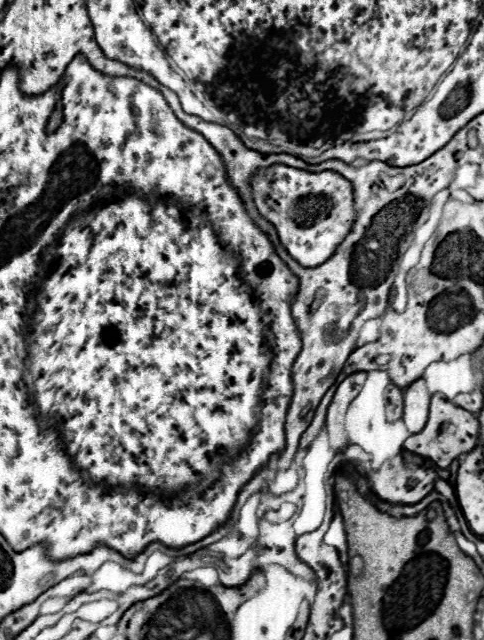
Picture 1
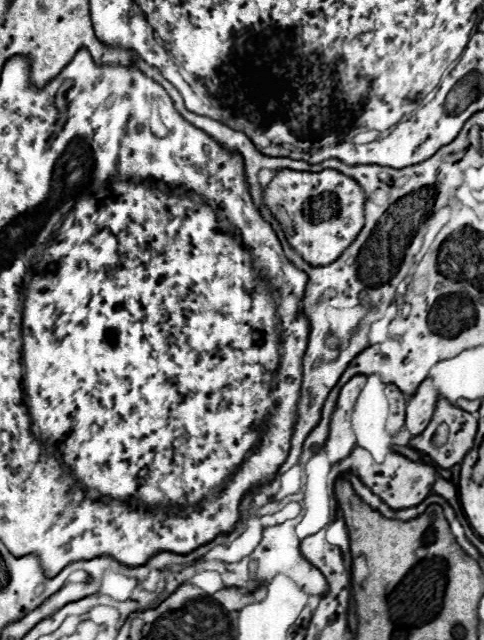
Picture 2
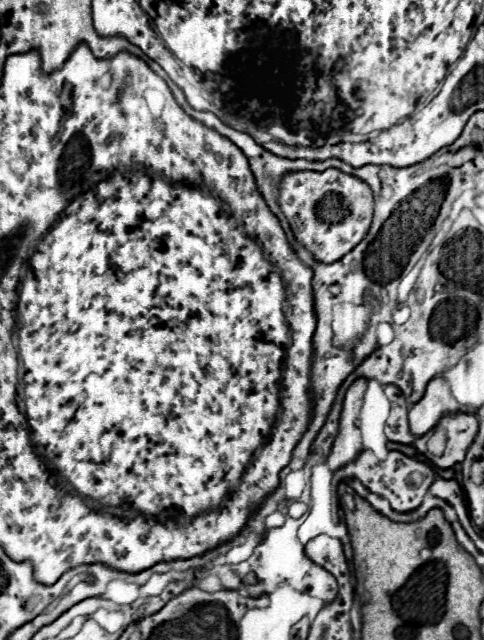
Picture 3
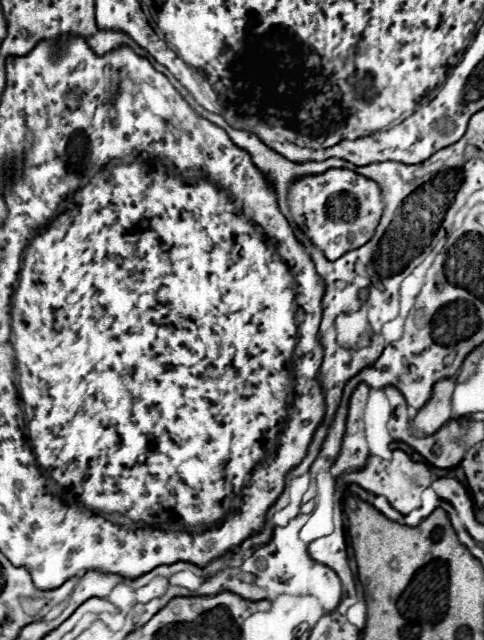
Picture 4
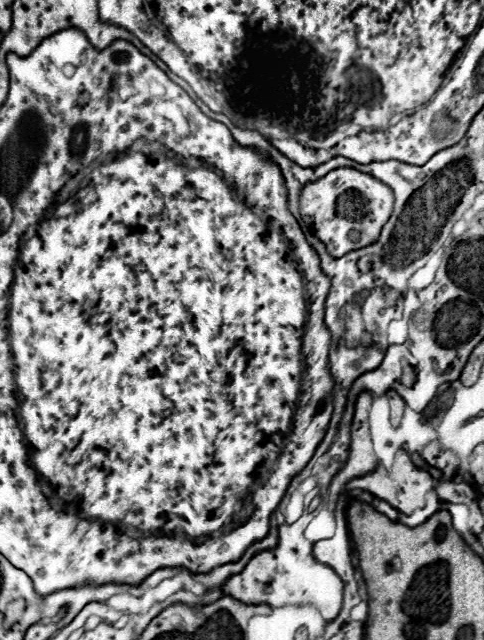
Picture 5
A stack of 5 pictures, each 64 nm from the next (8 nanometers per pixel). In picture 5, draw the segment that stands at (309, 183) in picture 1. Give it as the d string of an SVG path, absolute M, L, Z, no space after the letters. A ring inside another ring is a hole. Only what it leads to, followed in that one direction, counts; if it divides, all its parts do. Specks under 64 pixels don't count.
M336 168L324 178L304 186L300 216L326 244L330 256L342 258L354 250L374 244L394 210L394 192L384 182L354 168Z

